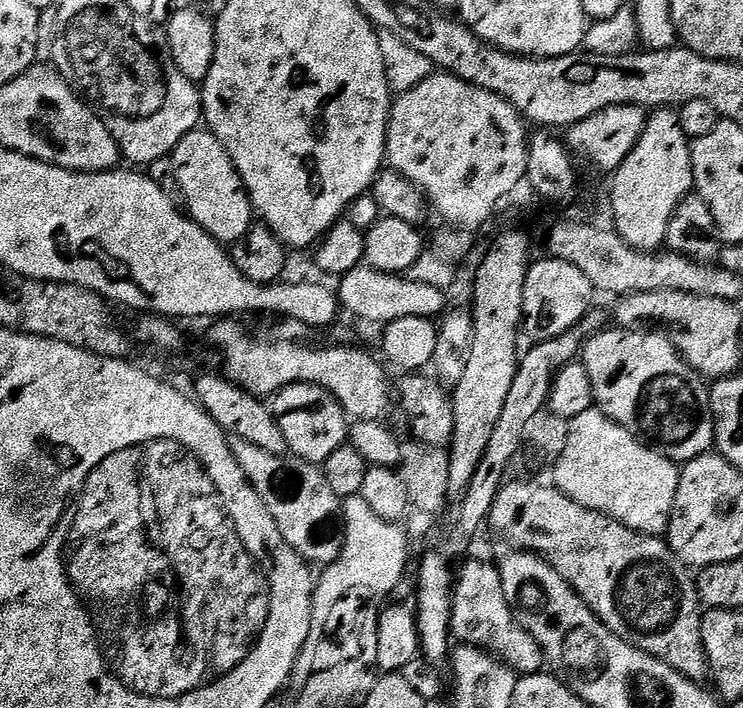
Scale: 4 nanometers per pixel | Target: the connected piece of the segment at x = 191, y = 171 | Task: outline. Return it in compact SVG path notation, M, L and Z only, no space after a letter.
M207 130L186 134L170 153L171 160L176 171L176 184L184 195L183 207L192 223L221 246L231 246L244 239L254 226L254 209L220 139Z

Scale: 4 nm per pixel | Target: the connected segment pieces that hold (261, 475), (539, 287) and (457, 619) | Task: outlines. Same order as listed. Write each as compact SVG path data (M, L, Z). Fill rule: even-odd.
M253 444L238 447L233 449L233 456L236 461L239 462L239 466L241 470L243 470L243 474L247 478L248 484L254 490L256 495L258 495L259 503L262 504L262 506L266 508L266 512L270 514L270 518L275 524L275 529L278 530L278 534L282 540L286 542L286 544L290 546L296 554L303 558L305 563L314 566L315 564L318 564L317 566L323 568L336 561L340 552L339 543L335 539L334 541L316 541L313 537L316 528L330 516L335 513L338 514L342 508L342 499L336 496L335 492L333 492L331 487L329 487L324 472L319 467L309 467L306 470L308 472L305 474L298 492L290 498L280 498L274 488L274 480L276 478L276 474L280 470L280 462L275 457L277 455L273 451L262 449L258 446L254 446Z
M543 258L531 265L524 276L524 297L522 298L523 331L528 331L529 341L539 342L554 339L575 328L587 315L594 297L590 278L570 266L570 262L555 258Z
M482 560L463 561L460 565L454 580L451 604L451 626L449 633L459 645L471 648L479 648L488 655L495 656L501 663L504 663L512 671L519 675L537 675L544 667L545 662L540 646L536 644L532 636L517 624L513 612L504 598L501 576L499 569Z

